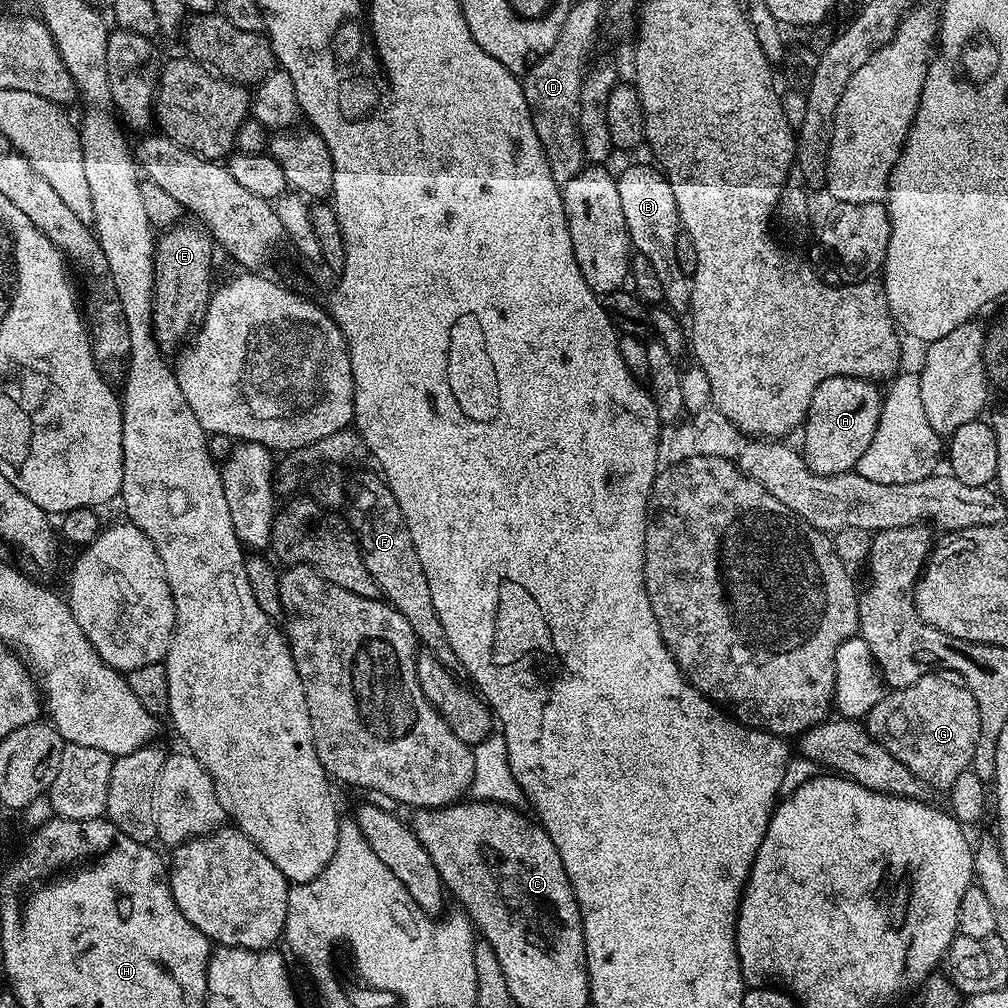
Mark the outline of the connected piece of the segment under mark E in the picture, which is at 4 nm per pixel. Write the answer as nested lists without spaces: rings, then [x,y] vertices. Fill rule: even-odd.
[[[181,222],[175,228],[161,231],[156,242],[154,258],[156,294],[152,297],[152,329],[156,335],[156,343],[164,350],[176,347],[179,349],[195,333],[204,321],[214,291],[214,283],[212,284],[214,241],[199,223],[191,223]]]

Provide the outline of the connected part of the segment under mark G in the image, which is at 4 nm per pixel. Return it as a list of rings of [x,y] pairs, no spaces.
[[[929,674],[905,688],[885,691],[883,698],[869,710],[866,727],[921,784],[929,789],[947,790],[958,774],[972,767],[980,733],[978,702],[974,702],[974,694],[959,679]]]

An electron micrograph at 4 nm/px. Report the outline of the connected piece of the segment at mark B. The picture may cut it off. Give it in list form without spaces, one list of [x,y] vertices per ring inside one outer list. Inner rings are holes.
[[[632,164],[618,172],[616,177],[622,214],[625,215],[633,249],[650,262],[652,272],[658,278],[661,299],[669,311],[673,315],[687,315],[691,311],[693,286],[691,277],[682,270],[677,258],[677,238],[682,234],[682,225],[668,180],[652,164]]]

